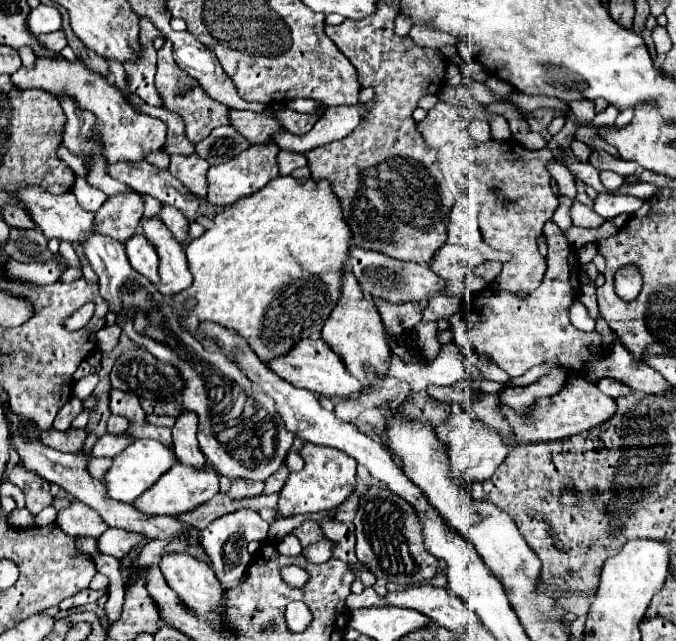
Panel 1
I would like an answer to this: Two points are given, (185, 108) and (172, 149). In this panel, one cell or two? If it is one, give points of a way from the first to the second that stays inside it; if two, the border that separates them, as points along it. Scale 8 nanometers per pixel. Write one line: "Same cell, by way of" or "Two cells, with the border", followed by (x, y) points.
Two cells, with the border (163, 105), (167, 111), (177, 113), (183, 119), (185, 137), (195, 144)

